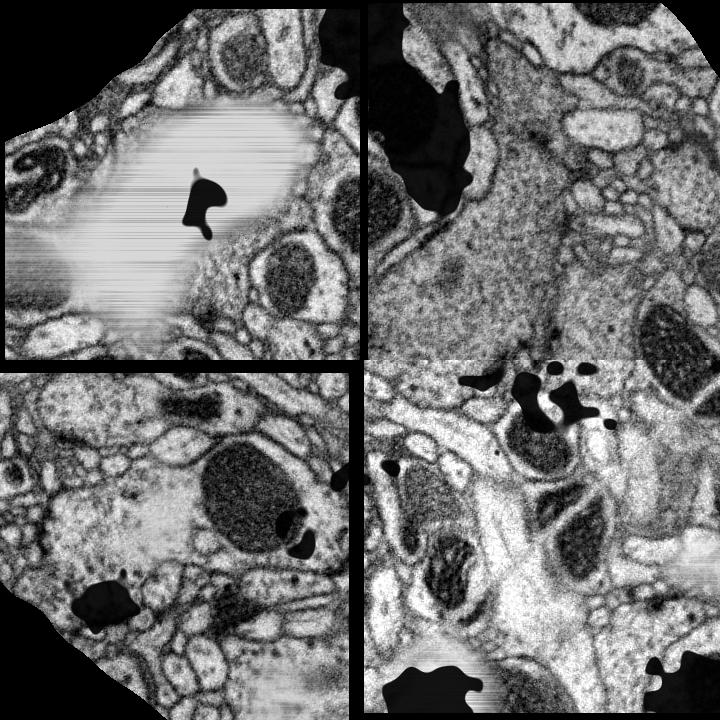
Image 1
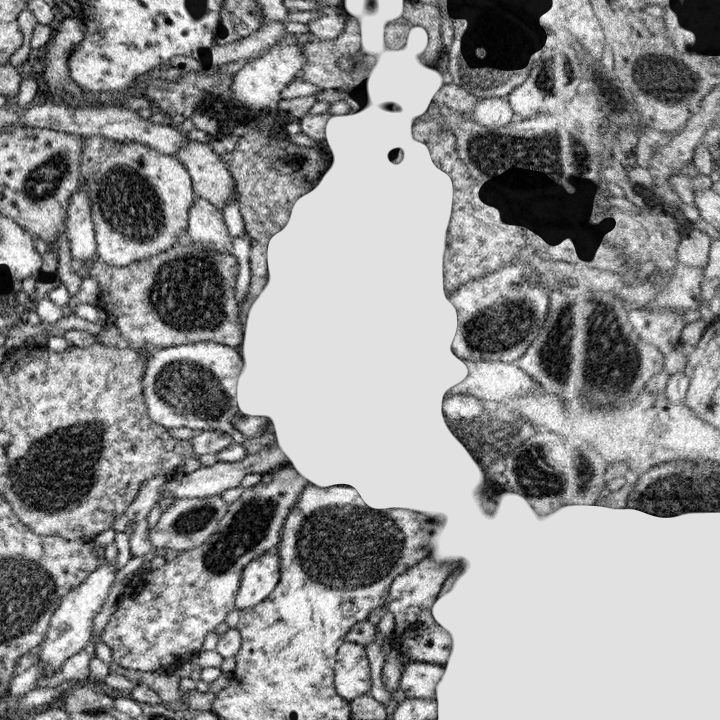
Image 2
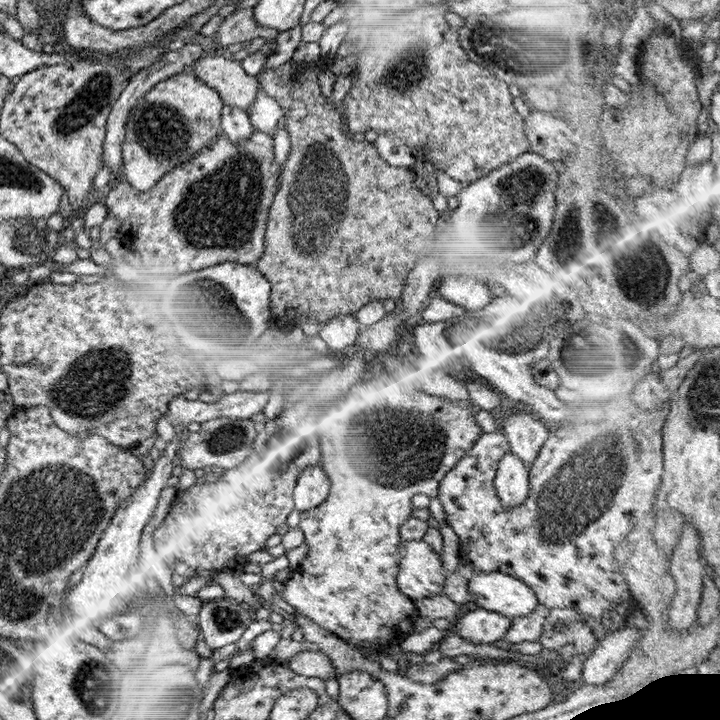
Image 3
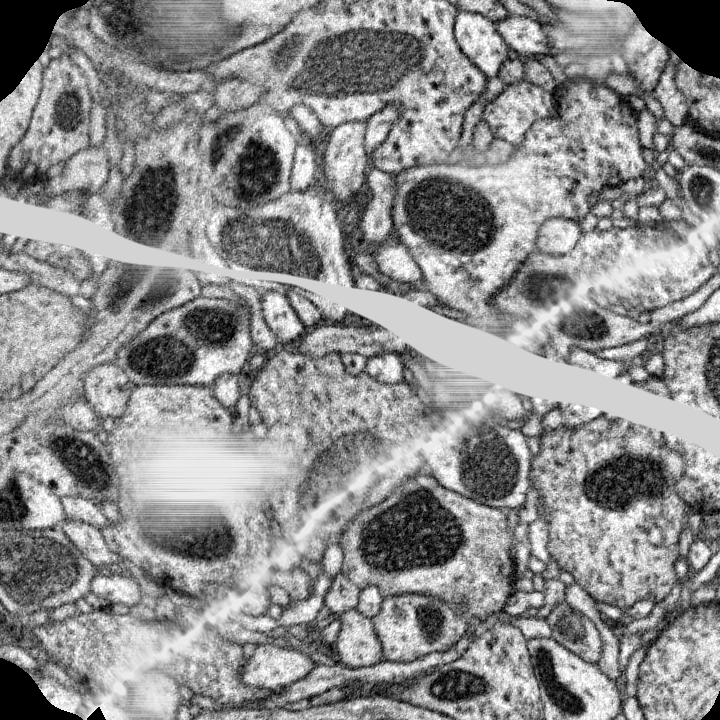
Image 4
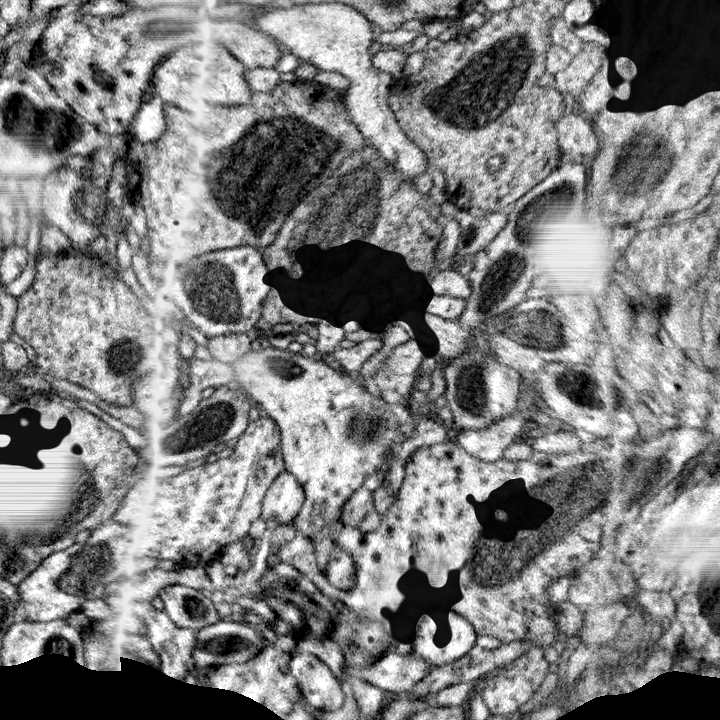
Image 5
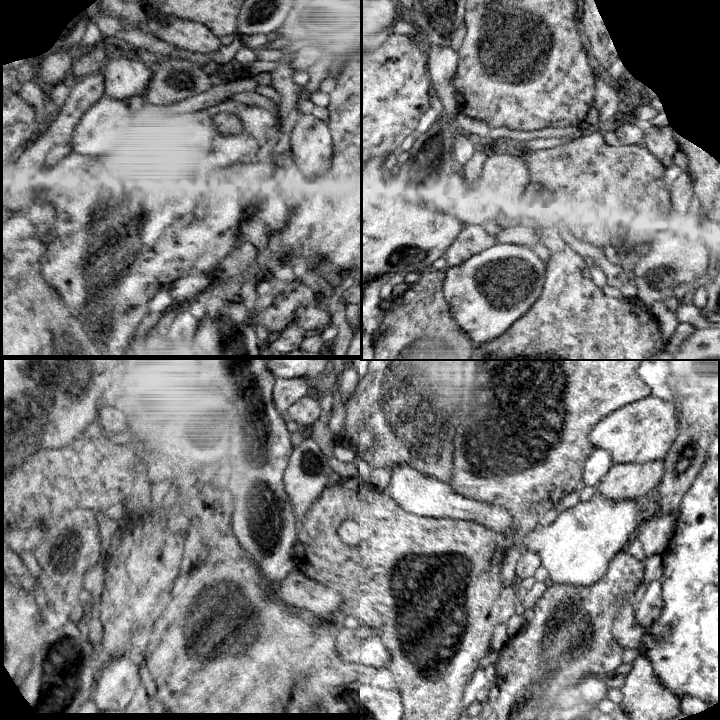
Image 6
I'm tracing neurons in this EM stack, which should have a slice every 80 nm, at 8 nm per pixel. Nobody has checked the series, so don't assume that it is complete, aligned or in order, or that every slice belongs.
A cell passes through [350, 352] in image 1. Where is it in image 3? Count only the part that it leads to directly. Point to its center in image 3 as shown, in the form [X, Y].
[341, 332]

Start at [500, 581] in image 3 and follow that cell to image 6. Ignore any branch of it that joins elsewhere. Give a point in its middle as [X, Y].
[104, 129]

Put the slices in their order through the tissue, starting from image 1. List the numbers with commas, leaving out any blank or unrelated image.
1, 2, 3, 4, 5, 6

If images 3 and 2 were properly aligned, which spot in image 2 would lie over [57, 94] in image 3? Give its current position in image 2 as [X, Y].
[30, 154]

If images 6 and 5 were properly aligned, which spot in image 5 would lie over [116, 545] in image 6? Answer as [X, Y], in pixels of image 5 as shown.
[676, 313]

